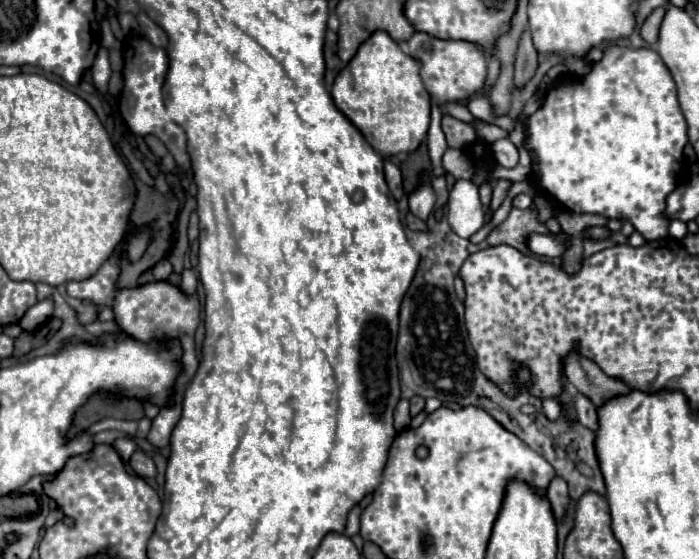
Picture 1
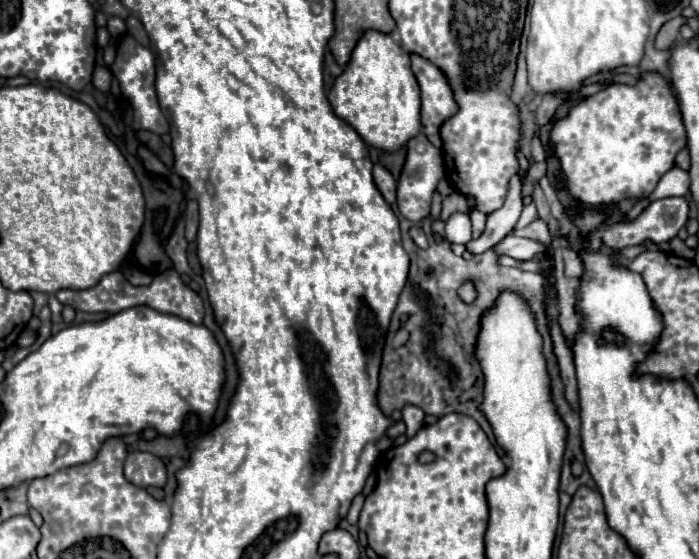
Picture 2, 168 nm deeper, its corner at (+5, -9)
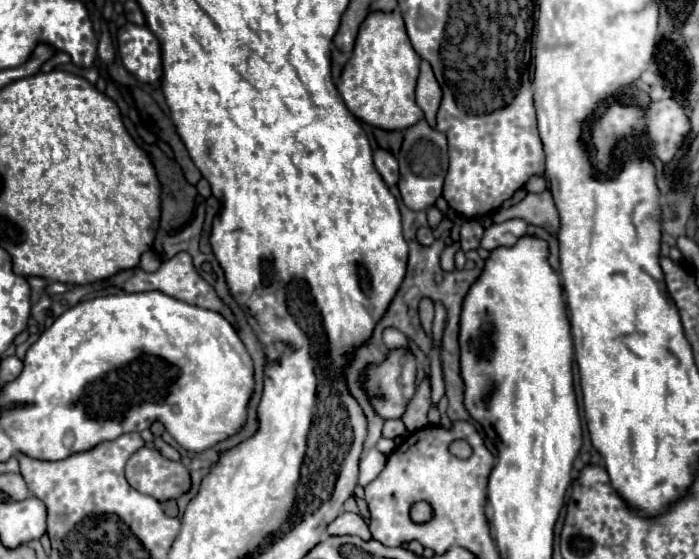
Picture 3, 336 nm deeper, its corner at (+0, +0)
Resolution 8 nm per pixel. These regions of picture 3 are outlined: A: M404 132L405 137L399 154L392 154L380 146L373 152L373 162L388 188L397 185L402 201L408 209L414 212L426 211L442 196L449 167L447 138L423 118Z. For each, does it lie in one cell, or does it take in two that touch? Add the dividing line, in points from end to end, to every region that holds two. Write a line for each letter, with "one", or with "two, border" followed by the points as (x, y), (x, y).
A: two, border (396, 155), (399, 172), (397, 184)

